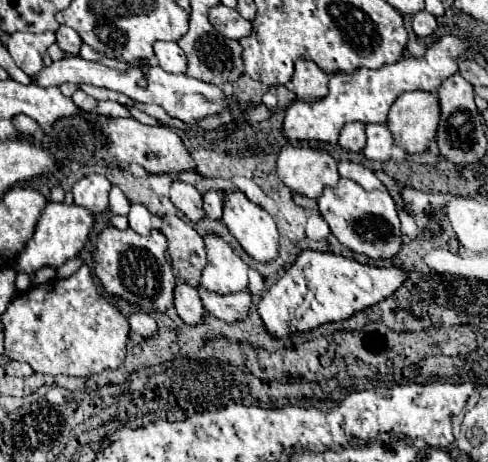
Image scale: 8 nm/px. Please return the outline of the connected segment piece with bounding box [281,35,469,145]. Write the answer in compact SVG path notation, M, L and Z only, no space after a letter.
M447 35L441 37L437 43L433 43L423 57L419 59L401 59L393 65L383 65L381 69L357 69L355 73L335 73L329 81L329 95L319 99L319 101L311 101L311 103L303 103L299 99L295 99L291 103L291 107L285 113L281 131L283 137L287 141L323 141L323 143L337 143L337 135L339 129L345 123L351 121L359 121L363 125L369 123L385 123L387 119L387 111L391 107L391 103L405 91L429 91L435 93L437 87L457 71L457 63L455 59L459 57L459 53L463 53L469 47L469 43L465 39Z

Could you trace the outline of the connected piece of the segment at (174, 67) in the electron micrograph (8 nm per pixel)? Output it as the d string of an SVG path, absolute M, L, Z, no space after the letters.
M157 41L155 43L155 57L157 57L159 67L163 67L169 73L183 73L187 69L187 57L177 43Z

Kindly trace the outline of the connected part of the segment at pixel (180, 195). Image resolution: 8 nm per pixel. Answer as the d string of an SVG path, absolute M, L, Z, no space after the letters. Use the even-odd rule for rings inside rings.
M173 181L171 183L171 203L187 215L189 221L197 223L205 217L205 211L203 211L203 197L201 193L189 185L189 183L183 183L183 181Z

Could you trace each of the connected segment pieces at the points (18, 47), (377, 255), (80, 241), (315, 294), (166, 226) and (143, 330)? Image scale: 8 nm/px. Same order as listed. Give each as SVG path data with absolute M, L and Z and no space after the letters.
M45 31L41 35L37 35L37 33L13 33L7 41L7 49L23 73L35 75L45 65L51 63L49 55L47 55L47 47L51 43L55 43L55 35L49 31Z
M339 179L335 189L325 189L319 197L319 211L329 223L331 233L353 253L373 261L393 259L401 249L401 229L395 203L387 191L365 191L355 181Z
M47 203L41 211L33 237L25 243L21 253L15 259L15 271L17 273L33 273L41 267L61 267L67 259L73 259L79 255L79 251L89 241L89 233L93 229L95 215L89 209L67 205L67 203Z
M305 249L295 259L291 269L273 287L267 289L267 293L257 305L257 313L265 331L273 339L285 341L293 333L305 333L325 323L349 319L353 313L363 311L393 295L405 279L405 269L381 269L357 263L355 259L347 259L341 255Z
M175 215L161 219L161 231L169 241L169 255L177 281L197 287L201 271L205 267L203 237Z
M133 313L129 317L129 325L135 333L139 333L141 337L153 337L155 331L157 331L157 323L153 317L149 317L147 313Z

